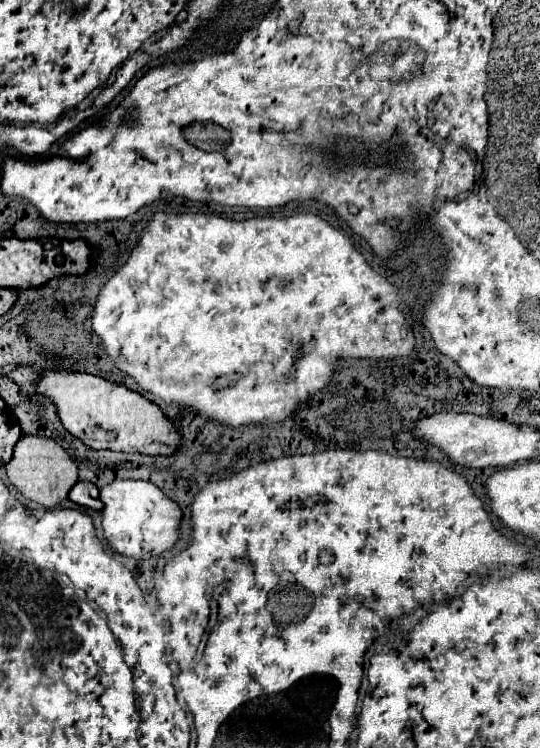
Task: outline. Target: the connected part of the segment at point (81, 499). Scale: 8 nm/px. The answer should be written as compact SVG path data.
M77 482L71 492L69 492L69 500L79 504L79 506L87 506L93 510L101 510L101 500L99 500L99 488L91 482Z

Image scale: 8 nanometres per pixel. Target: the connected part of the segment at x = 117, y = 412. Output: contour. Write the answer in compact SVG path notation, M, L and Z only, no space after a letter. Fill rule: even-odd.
M47 368L39 372L35 394L53 400L65 430L95 450L107 448L155 456L173 454L173 450L179 446L179 434L159 406L149 402L139 392L107 382L99 376Z

